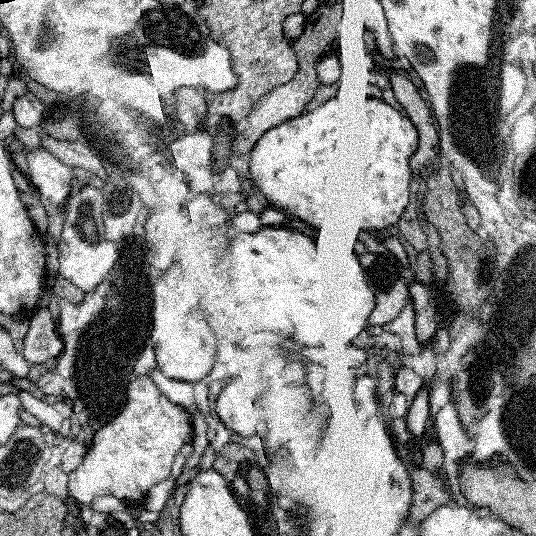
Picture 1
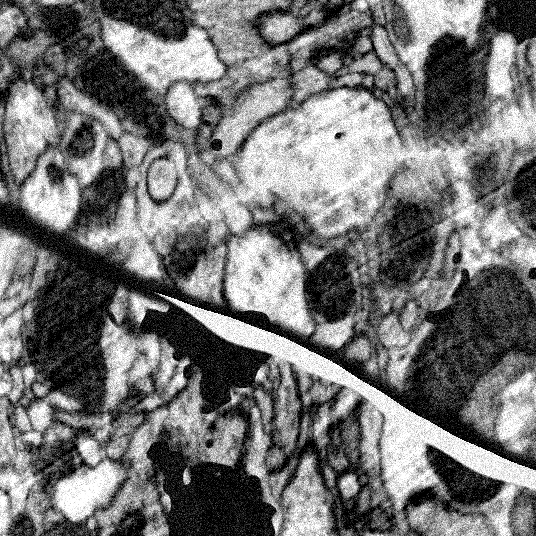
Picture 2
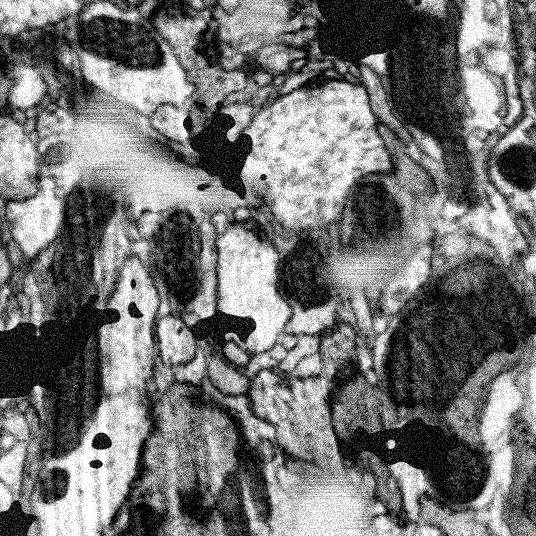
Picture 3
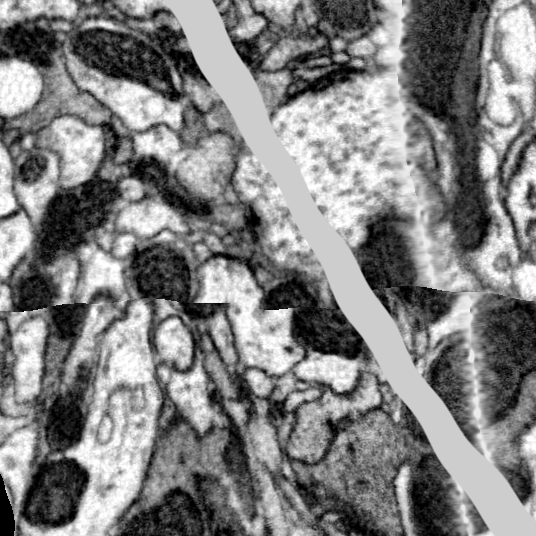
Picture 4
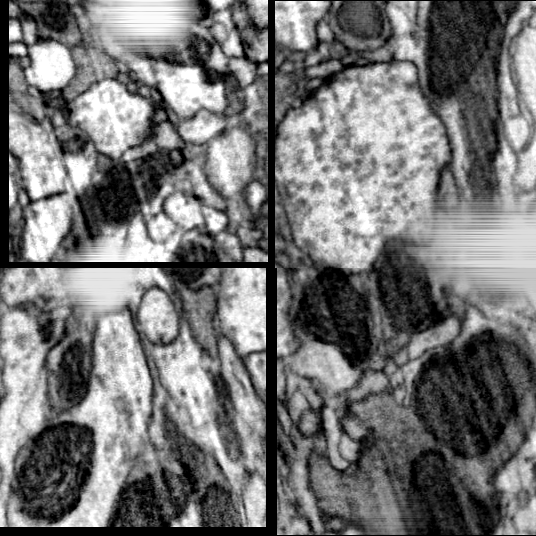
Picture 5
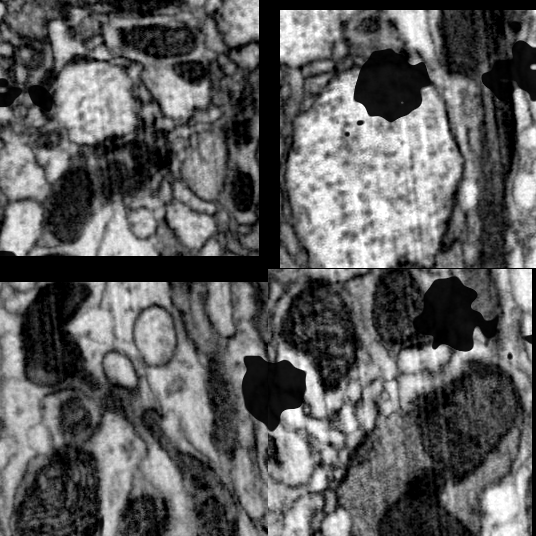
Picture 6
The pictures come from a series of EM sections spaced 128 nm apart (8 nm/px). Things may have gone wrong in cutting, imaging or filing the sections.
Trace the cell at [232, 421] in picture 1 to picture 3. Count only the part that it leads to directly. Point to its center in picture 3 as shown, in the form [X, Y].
[178, 347]

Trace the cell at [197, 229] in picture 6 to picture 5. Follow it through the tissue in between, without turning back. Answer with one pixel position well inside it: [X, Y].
[189, 212]

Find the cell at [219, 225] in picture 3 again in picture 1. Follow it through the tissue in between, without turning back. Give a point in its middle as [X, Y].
[248, 222]

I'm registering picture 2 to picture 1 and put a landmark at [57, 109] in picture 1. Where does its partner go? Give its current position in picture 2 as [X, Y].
[38, 25]

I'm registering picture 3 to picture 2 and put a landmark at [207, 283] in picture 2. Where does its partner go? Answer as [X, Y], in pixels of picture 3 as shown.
[194, 273]

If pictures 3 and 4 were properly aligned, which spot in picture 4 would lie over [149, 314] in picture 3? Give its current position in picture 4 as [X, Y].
[157, 321]

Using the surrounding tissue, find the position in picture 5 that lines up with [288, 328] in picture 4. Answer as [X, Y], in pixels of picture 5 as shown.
[290, 311]

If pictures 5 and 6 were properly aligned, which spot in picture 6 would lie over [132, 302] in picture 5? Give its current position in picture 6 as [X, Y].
[134, 325]

